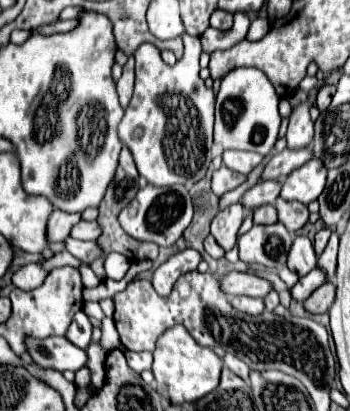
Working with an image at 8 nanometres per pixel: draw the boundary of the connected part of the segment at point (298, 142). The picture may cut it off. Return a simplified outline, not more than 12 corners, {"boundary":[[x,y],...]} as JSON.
{"boundary":[[317,88],[309,100],[291,112],[287,136],[289,150],[307,148],[313,140],[313,106]]}

